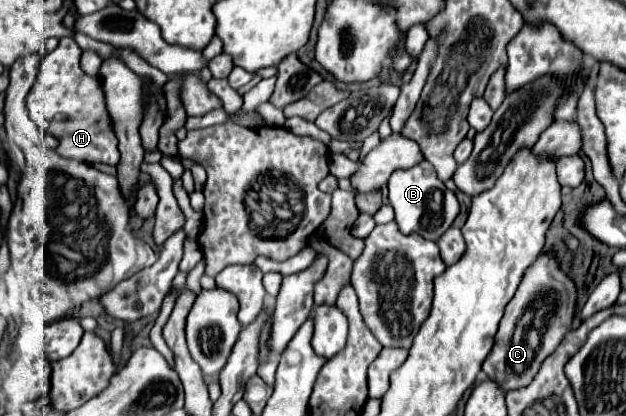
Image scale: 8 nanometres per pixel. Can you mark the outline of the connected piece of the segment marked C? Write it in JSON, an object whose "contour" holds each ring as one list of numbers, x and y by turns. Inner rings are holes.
{"contour":[[549,249,547,253,539,255,539,259,531,267,527,267,517,293,507,305,507,311,499,323,495,347,483,363,483,371,487,373,487,377,499,383,503,391,531,383,545,357,549,357,557,349,557,345,569,331,575,319,575,303,577,287,561,269,555,251]]}

